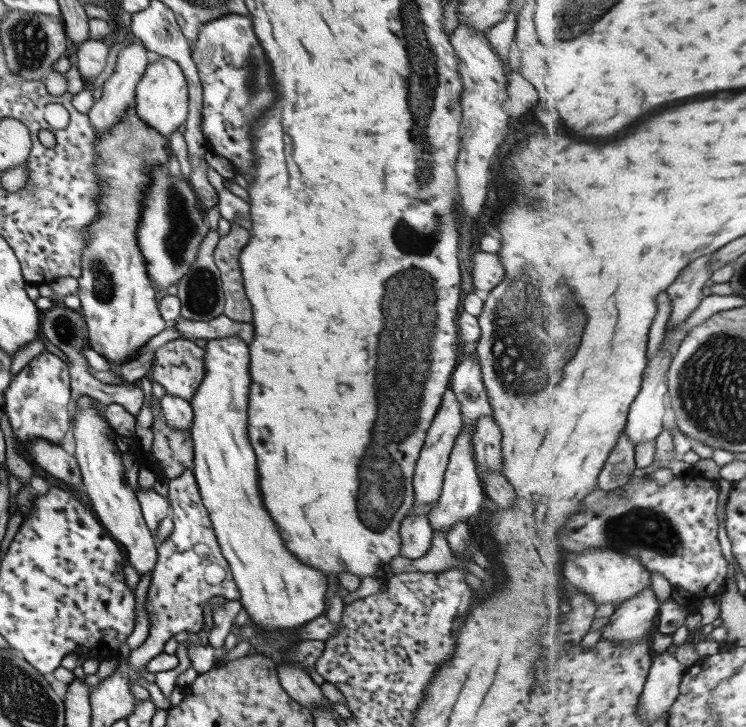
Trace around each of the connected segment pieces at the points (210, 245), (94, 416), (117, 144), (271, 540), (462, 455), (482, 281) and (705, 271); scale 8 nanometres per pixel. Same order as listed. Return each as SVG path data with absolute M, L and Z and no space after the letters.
M209 228L207 234L199 242L195 260L190 264L189 270L176 282L178 290L176 297L180 302L180 316L183 318L206 321L222 314L224 307L222 283L220 282L218 268L212 259L212 252L217 244L218 237L217 231Z
M80 396L71 403L74 457L83 482L82 498L108 535L123 546L127 553L128 565L137 570L141 577L154 569L157 560L156 544L151 531L144 523L136 494L126 482L121 452L109 439L109 433L115 434L103 416L102 405L89 396Z
M127 107L116 125L108 131L94 132L95 158L92 173L98 178L98 217L86 228L88 237L81 249L80 277L77 279L78 287L75 293L80 302L80 314L87 325L89 346L109 360L110 370L137 358L135 352L147 340L167 328L155 302L155 290L146 271L146 260L137 246L136 230L142 210L139 203L143 201L144 192L150 186L150 170L156 164L165 165L169 151L167 137L143 122L133 107Z
M231 335L227 338L214 338L209 339L204 347L204 355L203 355L203 368L204 368L204 375L201 379L201 382L196 386L195 392L191 395L191 398L188 400L188 403L191 405L191 411L193 411L193 422L191 422L191 428L187 431L189 433L189 437L192 443L192 474L197 484L198 493L201 499L201 504L205 507L207 511L211 528L214 530L215 538L217 539L217 545L221 550L221 556L227 561L228 567L230 568L230 573L232 574L232 579L238 588L240 597L239 602L243 609L246 610L248 614L248 620L251 621L257 628L258 633L254 634L252 638L247 638L247 641L255 648L258 653L254 652L253 654L259 654L261 656L270 658L275 666L279 665L293 665L294 667L303 668L305 667L300 666L299 664L294 663L293 661L289 661L287 657L285 657L285 653L283 653L283 649L287 648L287 646L291 644L295 644L298 641L298 638L294 638L292 633L295 627L301 626L310 620L313 620L315 617L318 617L321 614L324 614L327 608L327 602L325 599L325 590L327 590L325 578L321 576L323 572L315 572L315 570L311 570L311 568L307 568L307 564L304 562L297 562L287 550L285 550L285 546L283 546L283 542L281 542L281 538L279 538L279 534L277 534L277 530L275 530L275 524L269 516L267 516L267 512L265 512L260 492L259 492L259 475L257 475L257 466L256 466L256 458L253 453L253 449L251 449L251 445L249 445L249 439L247 439L247 401L248 401L248 384L250 381L249 374L248 374L248 364L249 364L249 353L248 353L248 345L246 342L239 338L239 335Z
M466 421L455 438L451 453L448 454L448 463L443 474L437 505L427 514L432 532L445 530L444 533L446 533L452 524L465 521L469 516L477 514L479 506L483 502L485 494L476 473L476 462L474 461L473 446L471 446L471 433L473 433L473 426L469 421Z
M476 248L472 252L472 284L477 290L490 291L503 280L504 268L496 254L489 254L488 252L479 251Z
M713 254L694 260L666 290L672 301L672 313L667 321L667 329L683 324L703 302L706 297L703 288L705 282L709 280L712 260Z

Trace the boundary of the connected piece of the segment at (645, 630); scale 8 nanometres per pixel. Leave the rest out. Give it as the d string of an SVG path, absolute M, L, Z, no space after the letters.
M647 587L643 593L622 602L606 621L601 638L630 643L649 637L655 632L658 611L662 603Z

